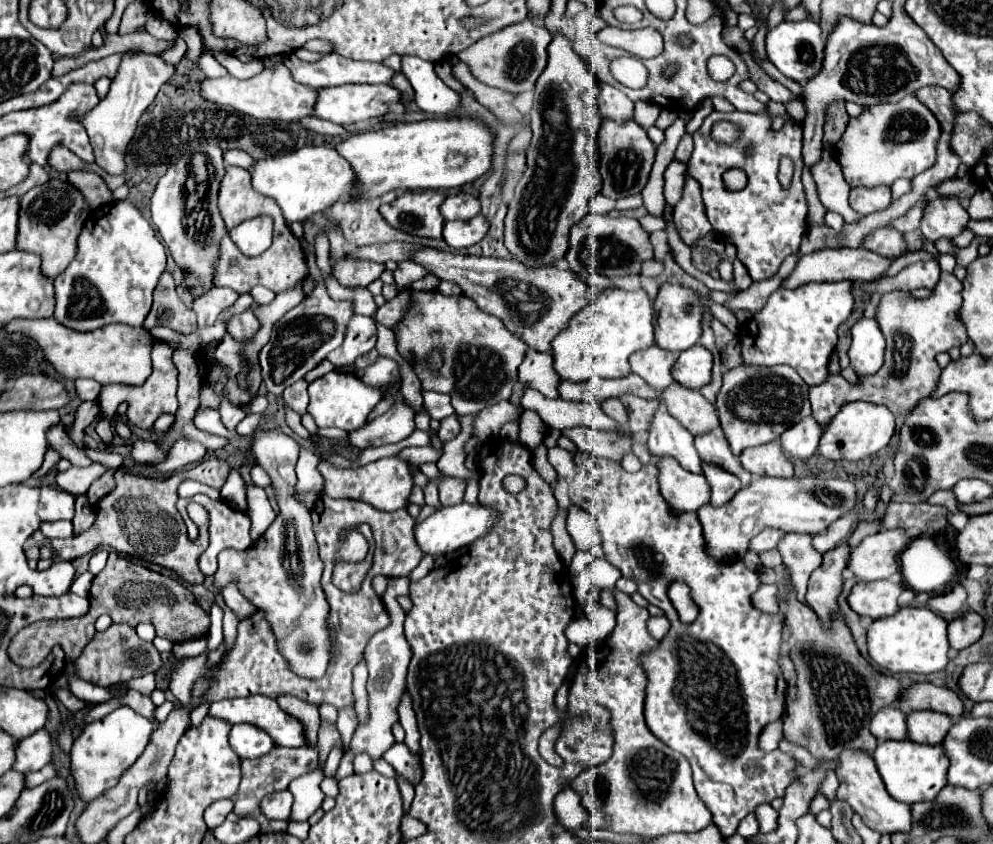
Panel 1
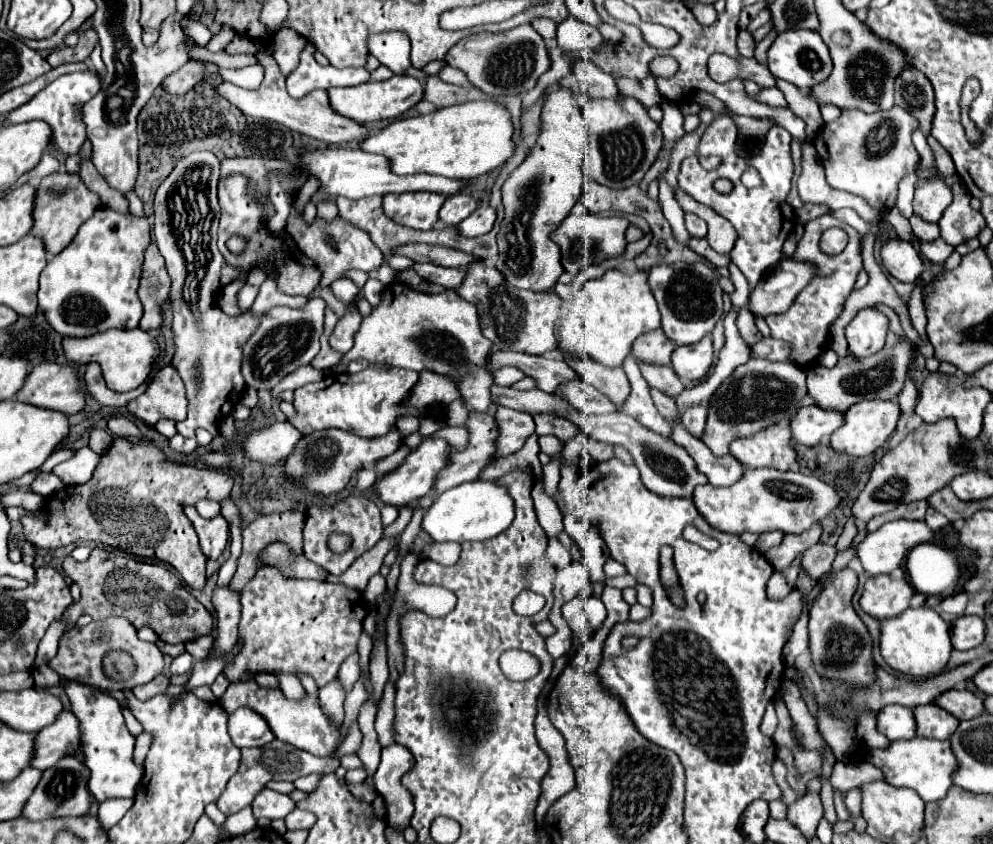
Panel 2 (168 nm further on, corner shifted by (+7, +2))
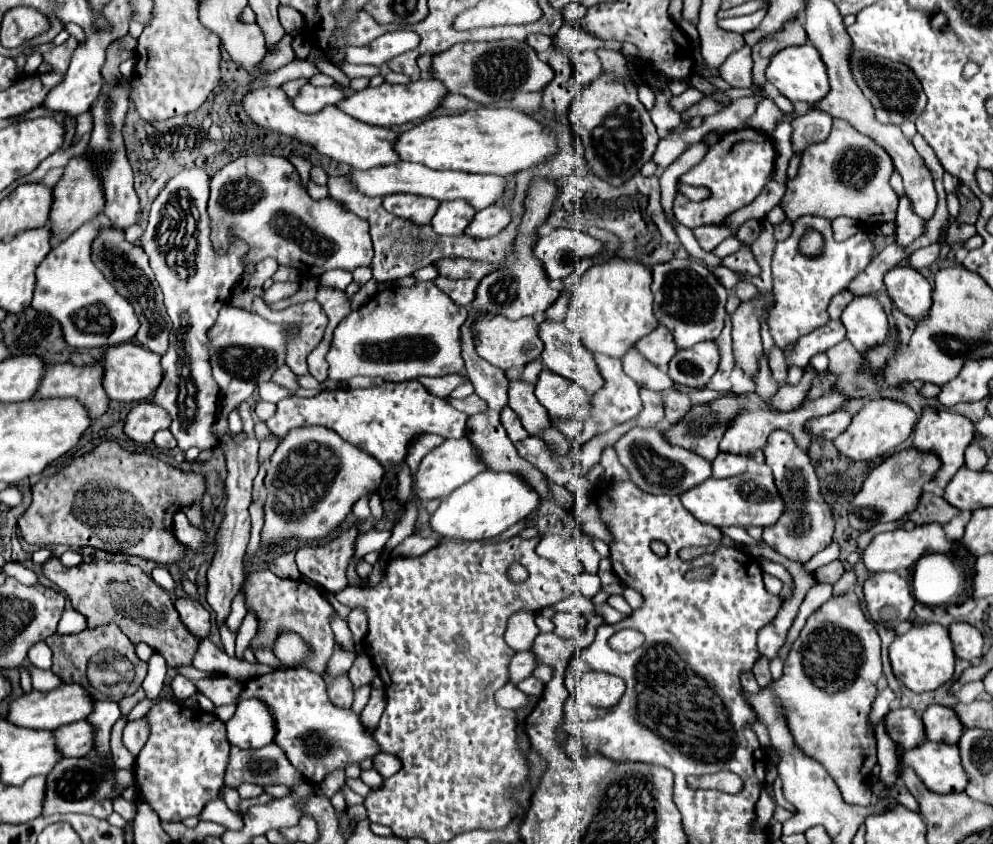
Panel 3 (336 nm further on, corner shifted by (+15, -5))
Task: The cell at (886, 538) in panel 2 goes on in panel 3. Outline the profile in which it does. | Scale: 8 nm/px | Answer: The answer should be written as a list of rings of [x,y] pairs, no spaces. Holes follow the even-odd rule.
[[[922,524],[914,530],[890,530],[880,532],[876,538],[868,544],[868,548],[862,554],[862,562],[870,572],[900,572],[910,568],[920,556],[932,554],[932,552],[948,552],[952,544],[946,540],[940,524]]]

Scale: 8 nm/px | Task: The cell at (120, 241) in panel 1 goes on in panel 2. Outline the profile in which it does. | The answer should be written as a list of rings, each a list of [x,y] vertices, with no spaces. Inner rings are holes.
[[[100,207],[76,233],[72,243],[48,259],[48,265],[40,273],[38,309],[46,321],[64,337],[90,337],[108,329],[136,329],[142,319],[142,303],[138,299],[140,271],[144,261],[144,249],[150,243],[150,225],[146,217],[122,215],[112,209]]]

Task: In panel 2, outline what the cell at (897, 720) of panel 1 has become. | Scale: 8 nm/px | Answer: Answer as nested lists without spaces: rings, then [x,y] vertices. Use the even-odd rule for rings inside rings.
[[[888,705],[878,713],[878,731],[890,741],[912,739],[916,735],[914,709],[902,705]]]

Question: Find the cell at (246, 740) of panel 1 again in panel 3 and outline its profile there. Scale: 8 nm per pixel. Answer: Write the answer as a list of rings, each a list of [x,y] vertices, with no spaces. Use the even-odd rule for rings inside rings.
[[[258,700],[238,704],[234,716],[226,722],[226,736],[232,746],[262,748],[274,740],[276,728],[268,708]]]

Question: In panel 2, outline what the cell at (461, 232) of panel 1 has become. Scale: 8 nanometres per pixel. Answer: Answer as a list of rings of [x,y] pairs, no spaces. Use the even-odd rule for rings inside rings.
[[[480,205],[468,219],[464,219],[458,225],[458,231],[464,237],[478,237],[490,233],[494,221],[496,221],[496,209],[490,205]]]

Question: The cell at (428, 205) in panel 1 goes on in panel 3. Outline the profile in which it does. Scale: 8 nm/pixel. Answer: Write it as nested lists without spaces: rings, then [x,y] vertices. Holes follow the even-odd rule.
[[[392,194],[384,198],[384,208],[390,214],[396,214],[398,218],[406,218],[418,226],[430,224],[432,216],[438,210],[438,204],[434,198],[424,196],[412,196],[412,194]]]

